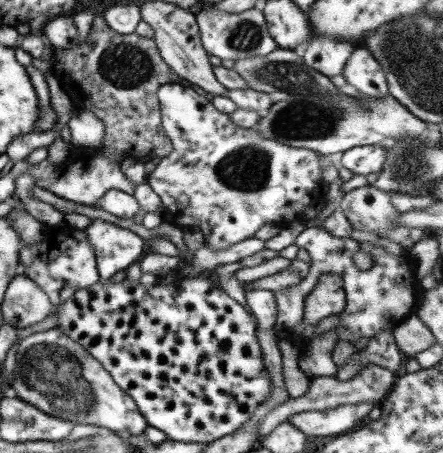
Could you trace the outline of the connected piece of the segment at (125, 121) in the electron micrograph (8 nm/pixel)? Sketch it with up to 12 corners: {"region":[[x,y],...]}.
{"region":[[102,16],[53,67],[102,146],[141,163],[173,150],[159,87],[200,86],[154,39]]}

